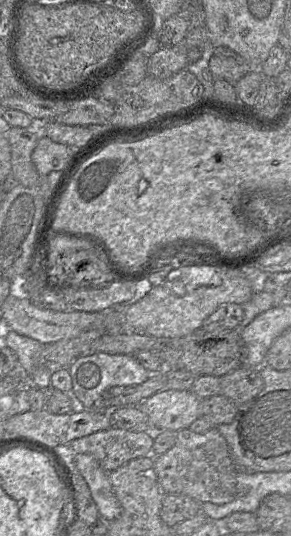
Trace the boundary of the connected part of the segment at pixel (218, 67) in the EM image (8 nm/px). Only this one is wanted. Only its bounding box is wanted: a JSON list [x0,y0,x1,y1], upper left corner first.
[209,47,252,84]

